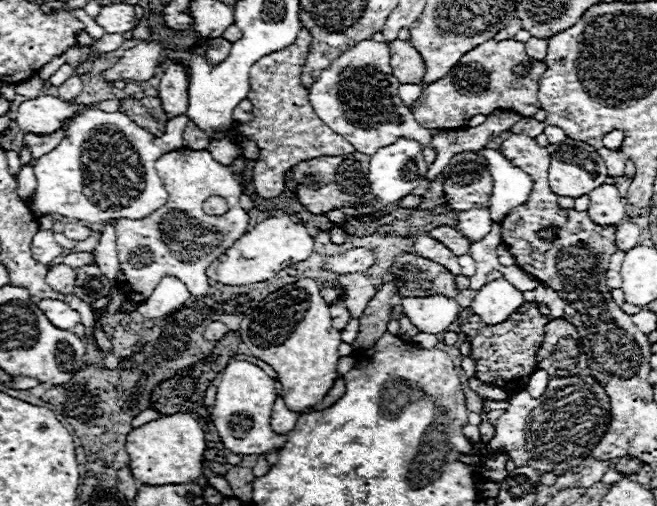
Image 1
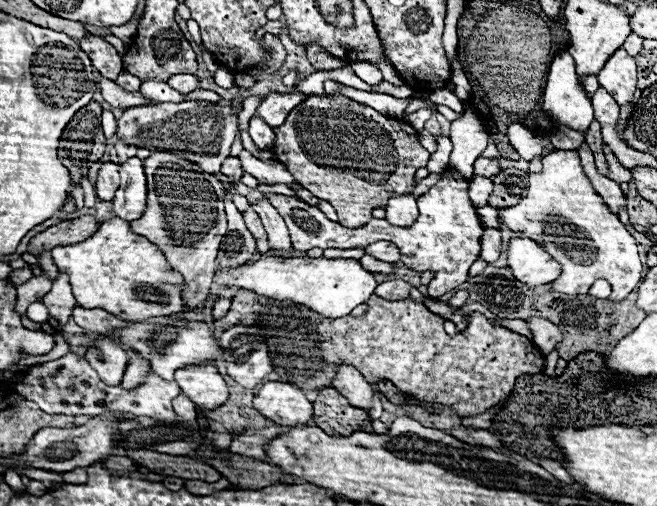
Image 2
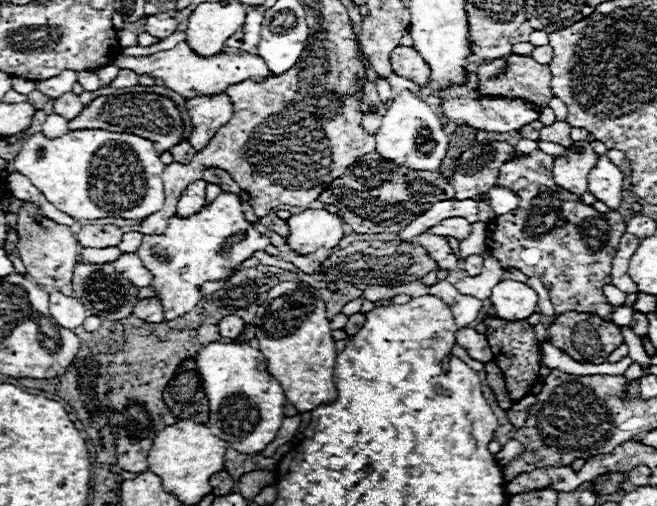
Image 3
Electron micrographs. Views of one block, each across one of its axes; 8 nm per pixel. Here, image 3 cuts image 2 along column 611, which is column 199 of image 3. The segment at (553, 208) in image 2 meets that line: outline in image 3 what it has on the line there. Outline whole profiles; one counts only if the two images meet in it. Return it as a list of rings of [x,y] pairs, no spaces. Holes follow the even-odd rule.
[[[222,192],[214,202],[202,206],[202,210],[188,218],[172,216],[164,234],[144,236],[136,256],[152,272],[150,288],[156,292],[156,300],[162,304],[164,318],[172,320],[186,314],[202,300],[198,286],[202,282],[220,282],[232,276],[232,272],[250,258],[256,250],[264,250],[270,238],[254,230],[242,214],[242,200],[232,192]],[[158,256],[166,260],[158,260]]]

